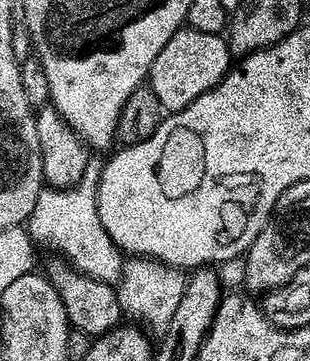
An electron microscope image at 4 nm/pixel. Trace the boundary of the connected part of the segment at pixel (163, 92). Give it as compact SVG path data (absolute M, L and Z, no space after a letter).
M189 27L177 29L164 43L164 47L150 67L148 88L154 92L163 110L183 109L208 89L213 89L217 81L232 64L232 54L225 36L216 33L196 31Z

